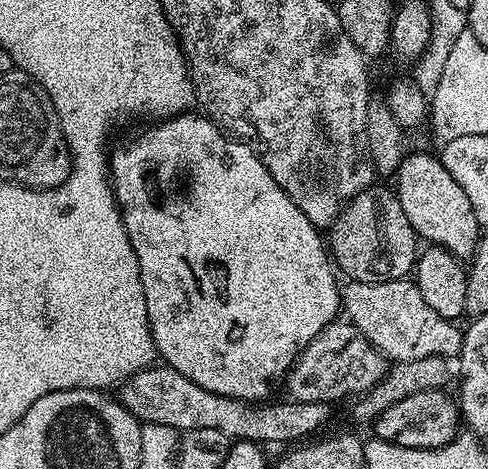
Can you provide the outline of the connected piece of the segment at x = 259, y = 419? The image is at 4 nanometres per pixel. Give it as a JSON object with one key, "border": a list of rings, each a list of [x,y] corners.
{"border":[[[153,363],[147,369],[139,369],[137,373],[121,381],[118,399],[142,423],[166,423],[166,427],[174,427],[178,431],[222,431],[222,435],[233,442],[269,441],[272,445],[285,444],[284,446],[309,438],[312,435],[310,433],[327,423],[333,409],[327,401],[302,403],[283,399],[284,401],[273,400],[271,403],[253,403],[230,399],[226,395],[214,395],[214,391],[198,387],[198,383],[186,379],[186,375],[163,363]]]}

